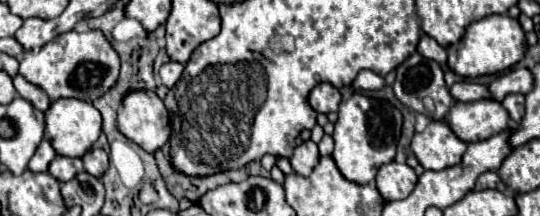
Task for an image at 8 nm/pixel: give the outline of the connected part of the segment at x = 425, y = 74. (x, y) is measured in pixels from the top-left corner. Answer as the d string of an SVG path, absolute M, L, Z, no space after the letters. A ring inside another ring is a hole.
M419 53L409 55L397 67L393 93L413 113L427 113L423 107L423 99L431 97L435 101L435 113L431 115L433 121L445 119L445 115L453 105L453 99L443 81L443 71L439 63L425 59Z

